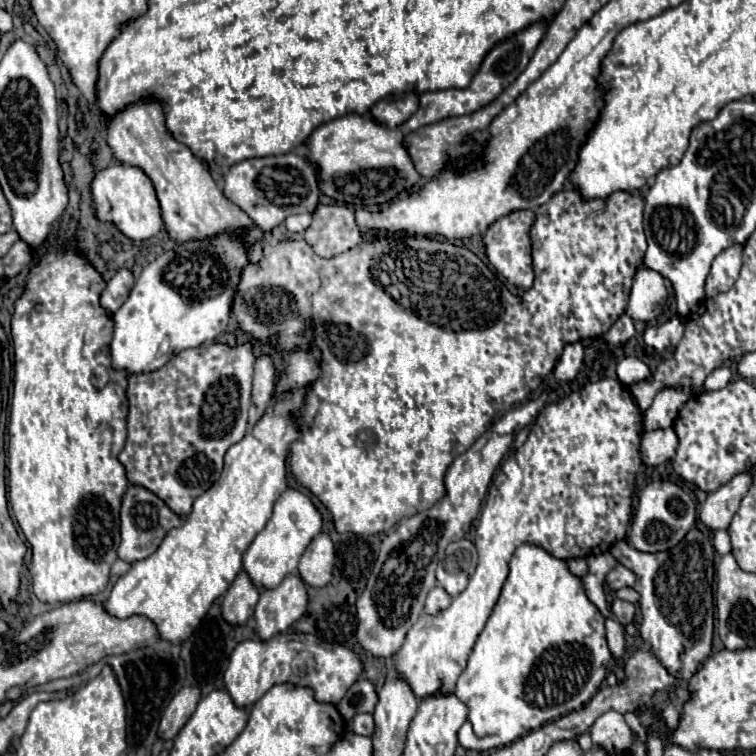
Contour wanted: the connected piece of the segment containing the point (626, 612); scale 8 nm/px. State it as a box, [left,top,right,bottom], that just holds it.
[612,598,636,626]

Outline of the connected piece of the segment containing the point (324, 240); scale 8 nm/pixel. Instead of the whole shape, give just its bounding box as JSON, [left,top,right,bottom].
[304,206,362,258]

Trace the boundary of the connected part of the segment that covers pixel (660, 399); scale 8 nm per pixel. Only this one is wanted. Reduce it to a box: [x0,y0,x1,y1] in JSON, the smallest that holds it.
[644,388,692,430]

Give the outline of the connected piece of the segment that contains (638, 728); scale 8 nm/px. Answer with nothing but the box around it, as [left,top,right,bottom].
[624,712,647,747]

